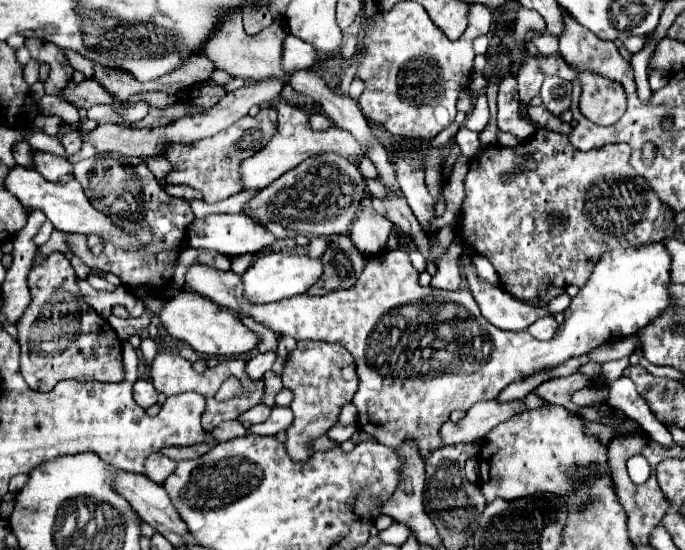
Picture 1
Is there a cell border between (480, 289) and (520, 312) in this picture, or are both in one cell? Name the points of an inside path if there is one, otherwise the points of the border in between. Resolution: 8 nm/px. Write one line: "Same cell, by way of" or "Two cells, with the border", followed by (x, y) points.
Same cell, by way of (498, 297)

